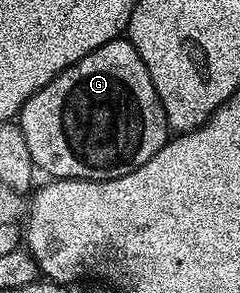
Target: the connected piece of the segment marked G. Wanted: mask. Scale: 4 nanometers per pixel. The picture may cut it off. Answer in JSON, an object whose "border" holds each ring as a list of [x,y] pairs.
{"border":[[[126,36],[109,40],[109,44],[101,44],[101,48],[89,52],[89,56],[77,60],[77,64],[66,66],[54,80],[49,84],[45,84],[45,88],[41,88],[23,105],[22,110],[17,115],[17,125],[19,125],[21,132],[25,136],[25,144],[29,144],[29,156],[33,156],[36,167],[42,173],[44,170],[45,173],[51,174],[47,176],[52,179],[84,178],[90,182],[100,182],[101,180],[120,178],[137,168],[141,168],[141,164],[145,164],[145,160],[152,158],[169,141],[167,117],[161,108],[161,100],[157,96],[157,88],[153,88],[153,80],[149,76],[149,68],[145,68],[145,60],[141,60],[141,56],[137,56],[137,48],[133,48],[131,39]]]}

